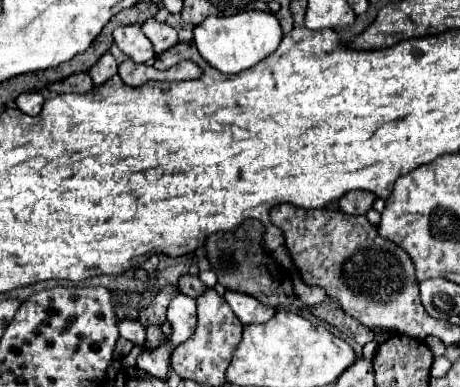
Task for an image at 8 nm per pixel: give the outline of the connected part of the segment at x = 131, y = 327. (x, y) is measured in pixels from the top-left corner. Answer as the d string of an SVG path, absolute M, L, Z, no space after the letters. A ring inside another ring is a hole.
M125 319L119 323L119 331L121 331L121 337L129 339L133 345L139 345L143 351L151 351L147 345L147 339L145 339L145 327L139 321Z

